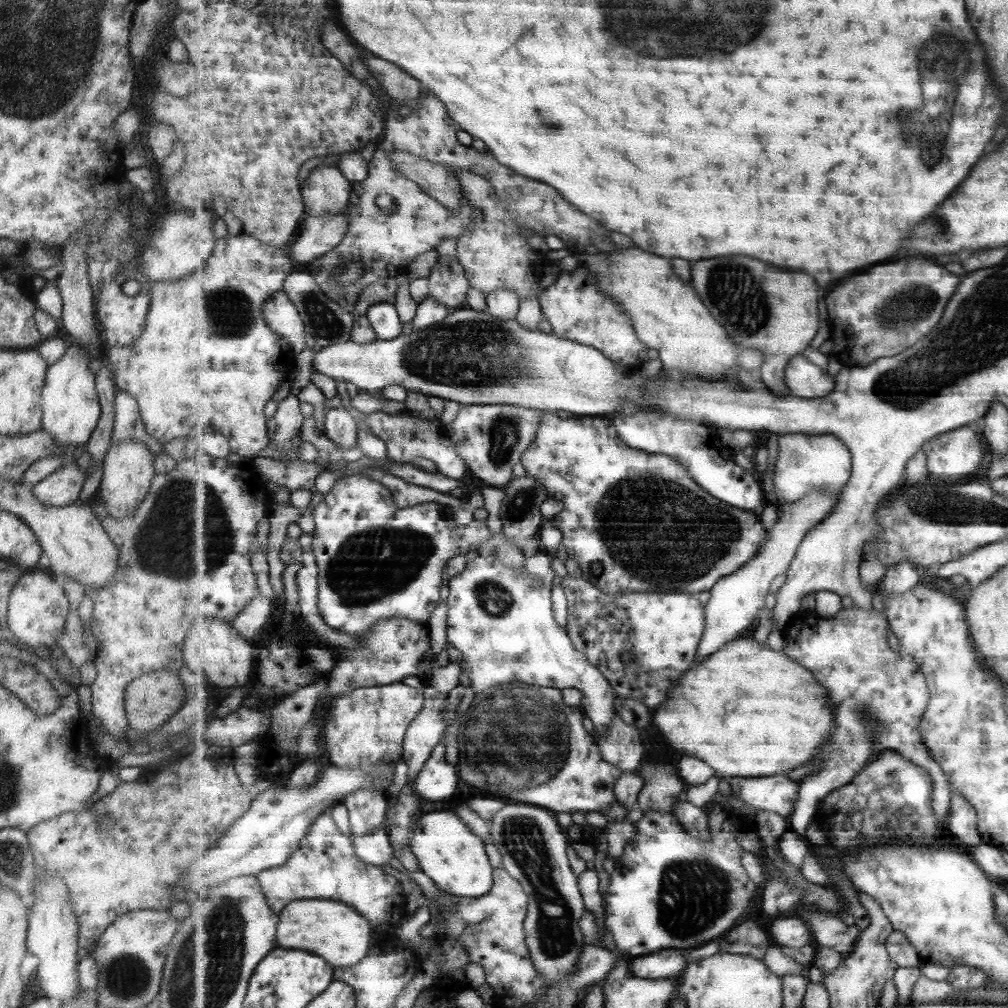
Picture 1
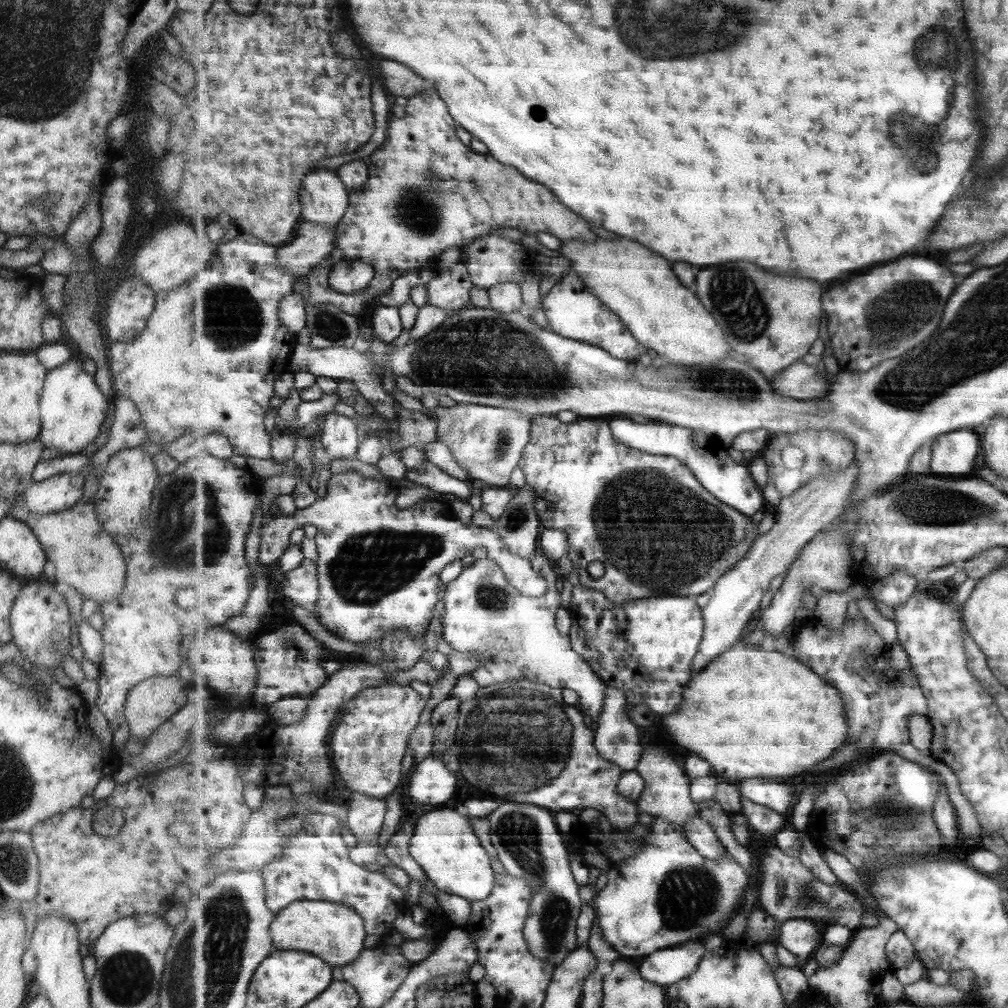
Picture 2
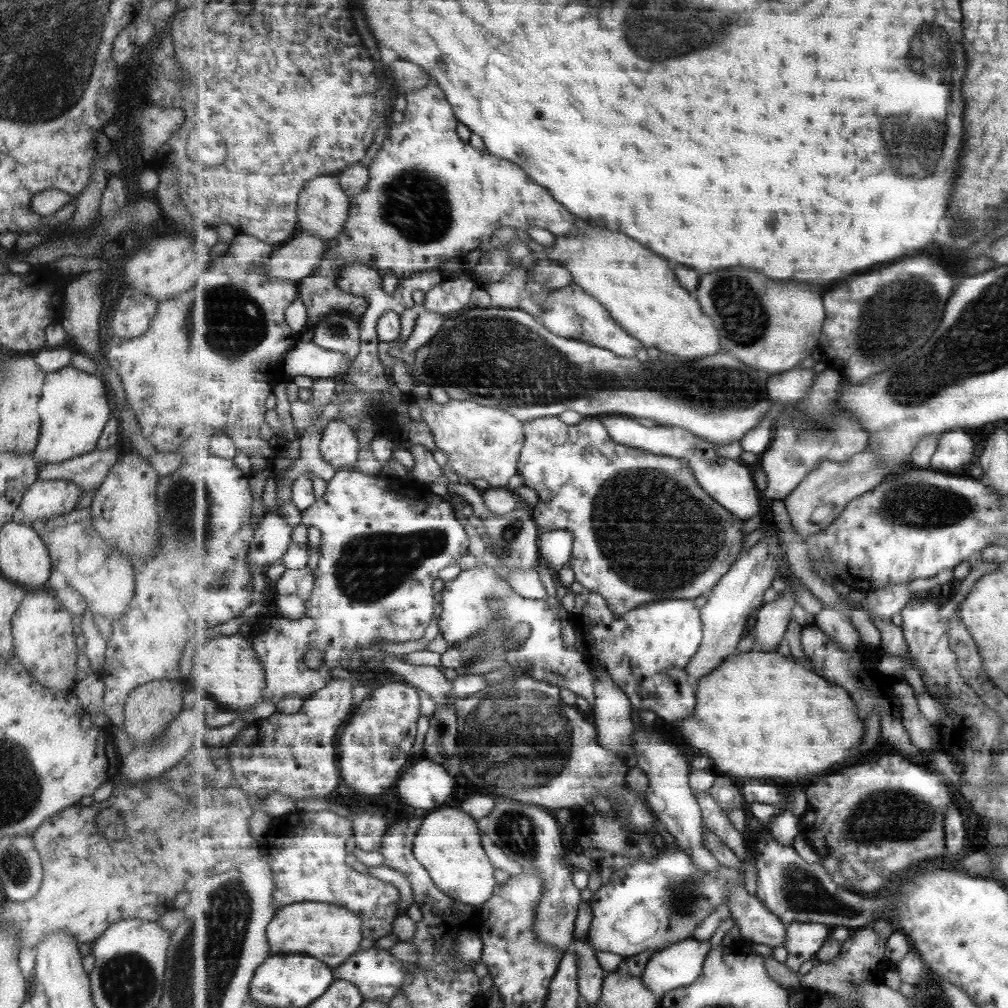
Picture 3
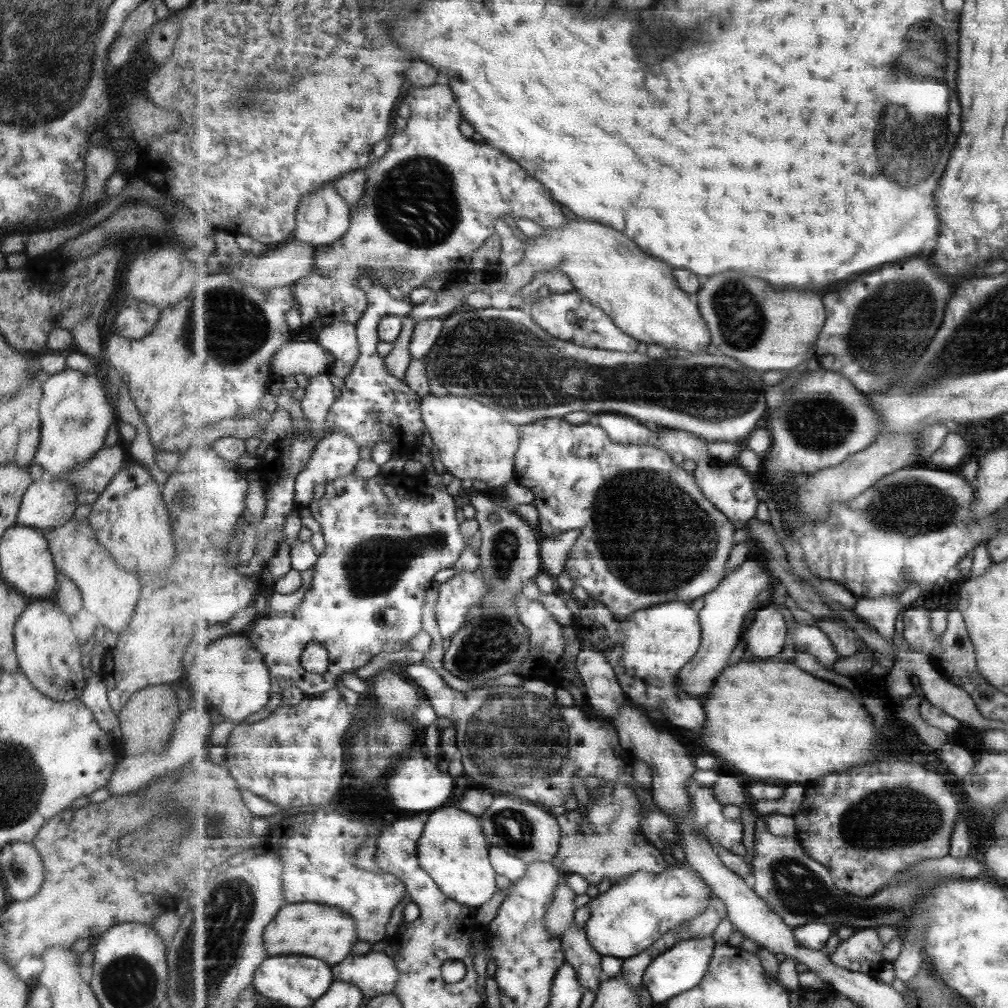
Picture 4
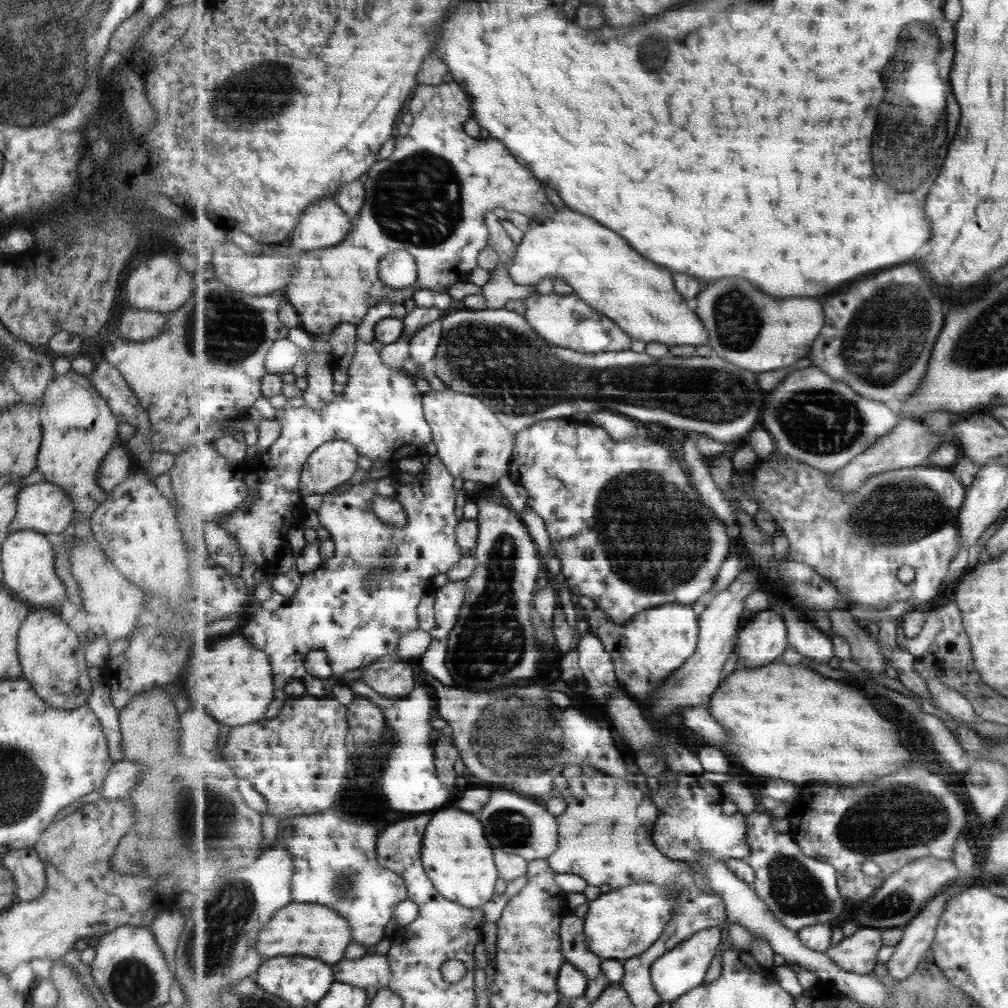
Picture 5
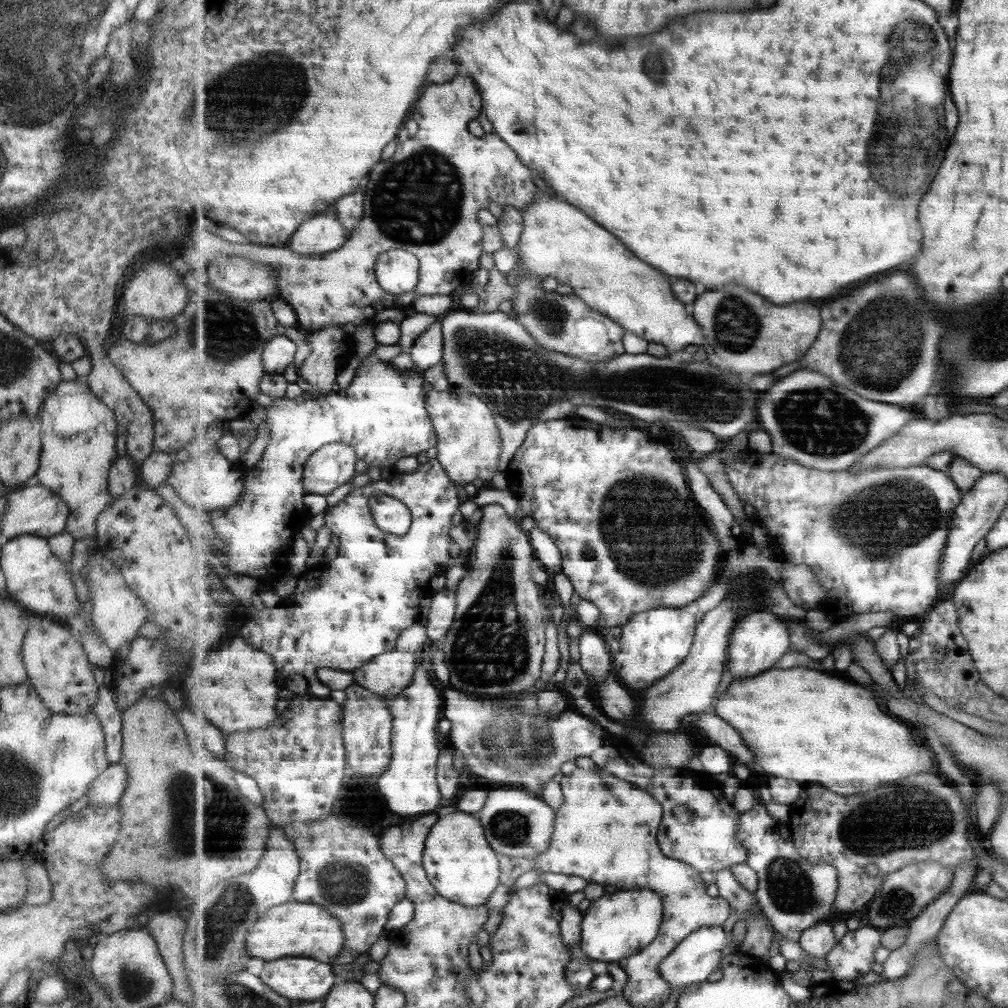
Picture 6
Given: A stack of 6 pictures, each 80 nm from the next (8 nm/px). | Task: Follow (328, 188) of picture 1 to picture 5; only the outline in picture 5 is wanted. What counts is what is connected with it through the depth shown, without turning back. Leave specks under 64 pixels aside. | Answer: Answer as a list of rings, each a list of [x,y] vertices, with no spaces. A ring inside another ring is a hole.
[[[334,196],[310,204],[288,243],[295,250],[312,251],[341,244],[351,232],[352,220]]]

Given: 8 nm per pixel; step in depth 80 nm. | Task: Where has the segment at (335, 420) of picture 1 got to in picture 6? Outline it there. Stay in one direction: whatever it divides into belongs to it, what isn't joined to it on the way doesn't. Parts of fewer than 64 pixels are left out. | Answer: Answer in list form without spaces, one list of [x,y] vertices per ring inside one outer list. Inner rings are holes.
[[[334,442],[322,446],[306,462],[306,494],[327,496],[335,488],[352,482],[355,475],[358,475],[355,468],[359,459],[353,445]]]

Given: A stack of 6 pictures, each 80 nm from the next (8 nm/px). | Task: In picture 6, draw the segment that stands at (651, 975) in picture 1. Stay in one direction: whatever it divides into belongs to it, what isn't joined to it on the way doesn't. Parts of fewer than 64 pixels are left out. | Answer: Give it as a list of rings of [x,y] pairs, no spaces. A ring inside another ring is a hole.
[[[705,927],[691,933],[675,950],[661,962],[661,979],[671,985],[672,993],[681,989],[705,984],[708,976],[711,976],[716,969],[722,968],[726,958],[723,956],[723,948],[734,942],[734,934],[725,932],[722,927]]]

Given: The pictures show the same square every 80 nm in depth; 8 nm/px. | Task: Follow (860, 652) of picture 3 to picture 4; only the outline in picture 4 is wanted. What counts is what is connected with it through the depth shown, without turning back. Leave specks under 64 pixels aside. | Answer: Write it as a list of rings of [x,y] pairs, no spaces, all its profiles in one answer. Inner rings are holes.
[[[795,623],[790,633],[789,636],[794,640],[796,647],[799,647],[799,651],[815,656],[825,668],[832,669],[833,664],[842,657],[829,635],[816,623],[813,625]]]

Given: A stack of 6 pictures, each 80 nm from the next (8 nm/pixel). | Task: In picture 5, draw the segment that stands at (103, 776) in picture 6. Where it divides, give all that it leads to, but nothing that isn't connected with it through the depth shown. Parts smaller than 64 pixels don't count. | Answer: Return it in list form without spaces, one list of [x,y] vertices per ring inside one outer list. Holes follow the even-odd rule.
[[[125,759],[113,761],[111,768],[103,779],[103,784],[97,791],[102,794],[104,799],[112,801],[127,798],[130,790],[139,780],[142,770],[144,770],[143,765]]]

